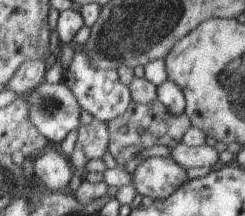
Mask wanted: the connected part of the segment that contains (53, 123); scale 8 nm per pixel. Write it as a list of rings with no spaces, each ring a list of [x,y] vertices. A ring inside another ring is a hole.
[[[43,81],[32,92],[25,96],[30,103],[30,119],[39,133],[47,138],[47,141],[61,143],[73,129],[78,129],[81,117],[81,107],[78,105],[75,95],[65,82],[58,84],[46,83]]]

